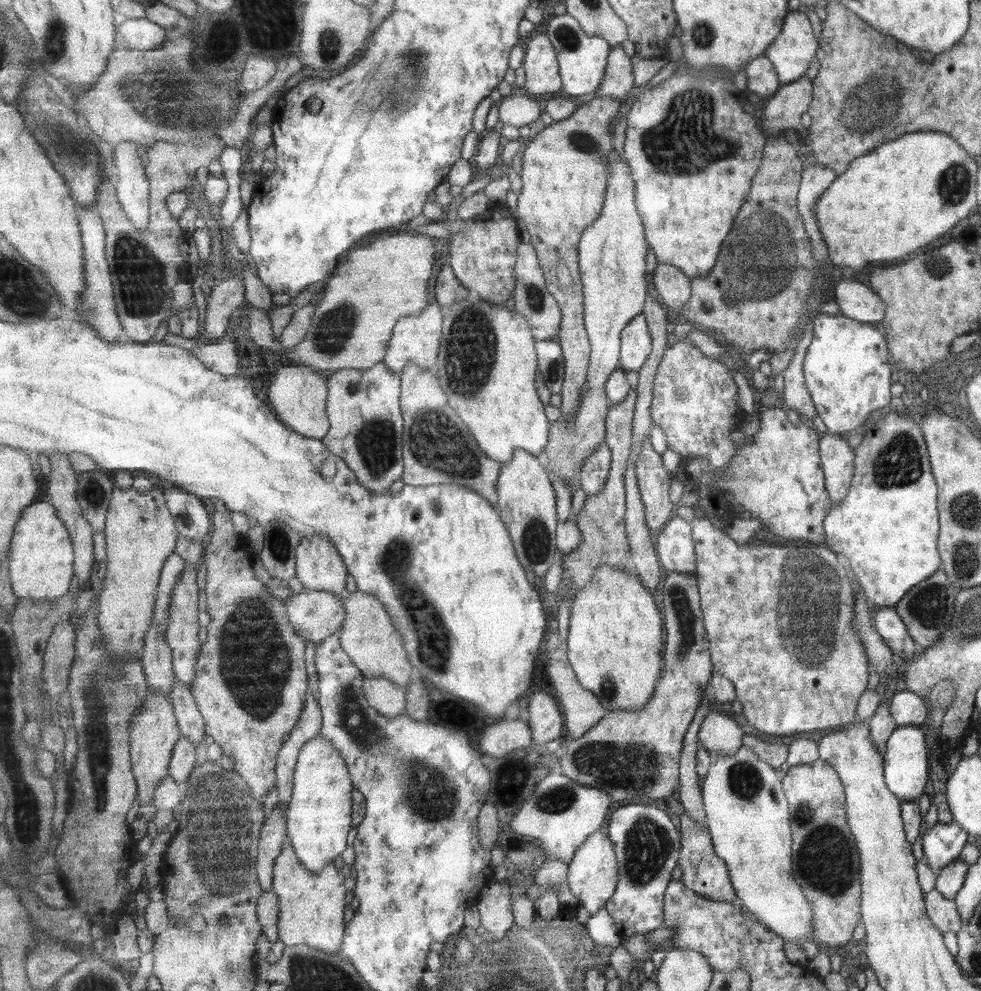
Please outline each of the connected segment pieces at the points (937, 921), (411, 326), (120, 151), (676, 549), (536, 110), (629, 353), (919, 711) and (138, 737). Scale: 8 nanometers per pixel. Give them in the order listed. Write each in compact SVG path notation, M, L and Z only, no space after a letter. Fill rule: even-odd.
M934 889L925 894L924 901L926 915L940 932L957 933L965 928L953 899L944 898L940 892Z
M436 299L424 309L420 315L408 315L398 321L395 336L391 338L386 363L396 372L402 374L404 368L416 362L426 370L435 370L442 349L442 328L444 328L444 314L447 307L441 305Z
M124 141L116 146L114 159L119 170L118 181L116 182L118 198L126 210L126 214L128 214L128 218L134 222L134 226L144 232L150 228L151 222L150 180L146 176L146 166L144 167L140 159L139 147L140 144L136 142Z
M675 516L658 537L658 554L667 572L696 574L694 526L685 518Z
M513 94L499 103L500 125L528 126L542 118L542 104L528 95Z
M644 313L636 316L623 332L622 367L627 372L640 373L654 353L652 331Z
M904 690L890 694L890 699L889 709L898 727L923 727L928 718L928 710L921 696Z
M152 691L152 694L148 696L148 702L144 704L142 714L138 714L132 720L131 731L133 766L140 786L138 801L141 806L156 805L156 790L171 775L174 750L183 736L183 730L180 728L173 700Z

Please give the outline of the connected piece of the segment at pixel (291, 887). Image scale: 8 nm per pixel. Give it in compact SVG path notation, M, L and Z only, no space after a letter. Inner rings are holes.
M288 838L283 854L277 859L275 865L274 891L278 896L281 910L280 940L287 946L300 946L308 944L316 950L328 954L340 954L344 946L347 927L346 922L346 877L341 870L329 865L321 874L312 873L300 861L291 839Z

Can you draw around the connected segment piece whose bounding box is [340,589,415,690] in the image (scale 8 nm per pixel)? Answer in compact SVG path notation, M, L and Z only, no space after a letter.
M358 589L358 591L346 595L344 606L348 610L348 617L346 617L346 624L340 636L343 647L356 666L366 677L389 678L409 690L412 670L415 666L408 656L404 636L395 626L394 619L384 603L377 596Z

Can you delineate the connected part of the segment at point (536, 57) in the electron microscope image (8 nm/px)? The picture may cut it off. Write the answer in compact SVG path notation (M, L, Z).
M547 34L530 40L524 58L527 81L524 89L532 94L558 94L564 90L559 51Z

